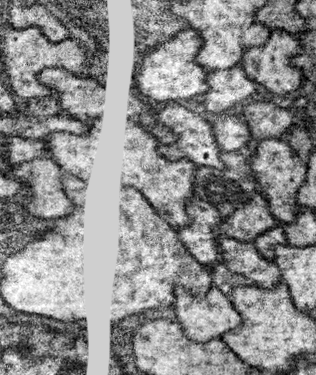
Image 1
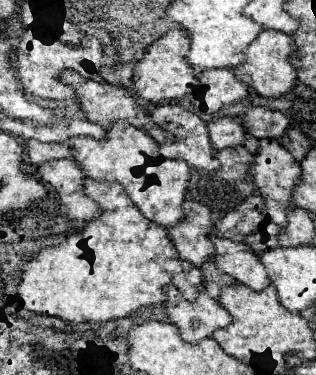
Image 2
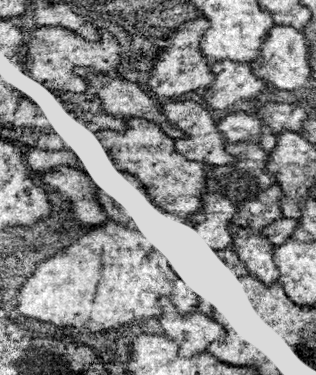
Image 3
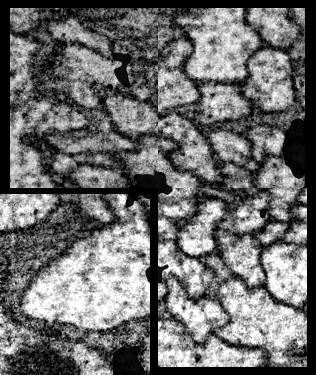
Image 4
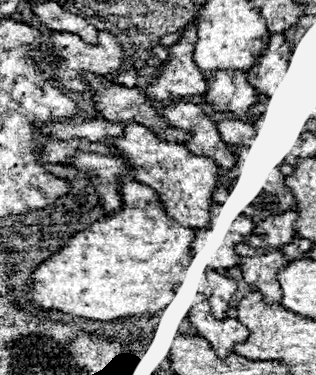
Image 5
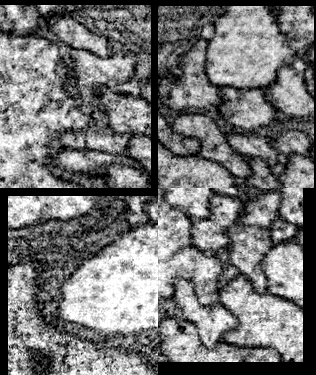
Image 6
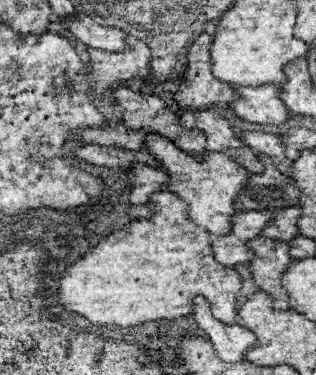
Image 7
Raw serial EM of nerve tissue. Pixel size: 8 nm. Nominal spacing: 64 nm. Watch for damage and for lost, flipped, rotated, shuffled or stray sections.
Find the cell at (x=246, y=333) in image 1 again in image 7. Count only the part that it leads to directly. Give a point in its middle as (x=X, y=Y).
(x=284, y=337)

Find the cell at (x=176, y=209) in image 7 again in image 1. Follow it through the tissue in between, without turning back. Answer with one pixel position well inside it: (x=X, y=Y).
(x=129, y=262)

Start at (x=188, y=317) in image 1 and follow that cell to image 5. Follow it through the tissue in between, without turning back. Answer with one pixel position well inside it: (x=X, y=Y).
(x=224, y=334)

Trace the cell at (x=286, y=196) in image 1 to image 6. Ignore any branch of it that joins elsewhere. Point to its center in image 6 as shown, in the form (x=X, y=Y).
(x=305, y=182)

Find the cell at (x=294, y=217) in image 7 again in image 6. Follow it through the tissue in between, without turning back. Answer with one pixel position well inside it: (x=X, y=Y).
(x=262, y=212)

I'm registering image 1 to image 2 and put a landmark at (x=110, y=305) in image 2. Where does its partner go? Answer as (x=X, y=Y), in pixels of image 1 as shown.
(x=122, y=306)

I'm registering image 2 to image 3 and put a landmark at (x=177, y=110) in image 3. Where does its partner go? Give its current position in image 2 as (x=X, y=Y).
(x=172, y=115)

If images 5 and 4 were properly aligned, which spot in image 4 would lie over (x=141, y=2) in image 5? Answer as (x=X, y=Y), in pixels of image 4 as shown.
(x=157, y=15)

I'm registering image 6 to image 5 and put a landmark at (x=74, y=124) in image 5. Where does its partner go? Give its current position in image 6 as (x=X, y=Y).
(x=77, y=134)

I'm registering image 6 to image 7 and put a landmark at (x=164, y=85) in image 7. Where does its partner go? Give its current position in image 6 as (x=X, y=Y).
(x=162, y=91)

